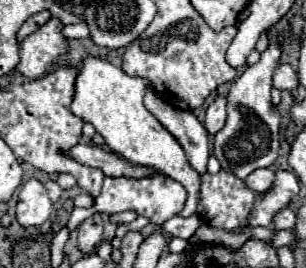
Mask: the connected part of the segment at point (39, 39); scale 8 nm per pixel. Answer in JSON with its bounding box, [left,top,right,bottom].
[17,18,67,80]

